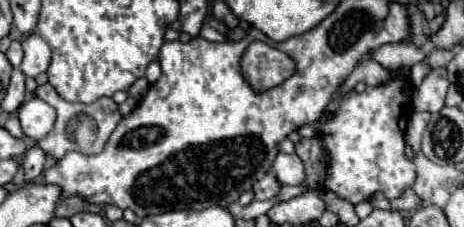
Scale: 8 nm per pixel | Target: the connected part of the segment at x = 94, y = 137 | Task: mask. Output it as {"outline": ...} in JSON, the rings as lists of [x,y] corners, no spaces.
{"outline":[[[49,83],[37,87],[35,95],[39,99],[47,101],[57,111],[55,127],[51,129],[51,133],[47,137],[43,137],[39,141],[39,147],[47,155],[53,155],[55,159],[61,159],[69,151],[79,151],[79,153],[85,153],[85,155],[97,155],[97,153],[101,153],[103,147],[105,147],[105,143],[107,143],[107,139],[109,139],[109,135],[111,135],[111,131],[121,121],[119,107],[117,107],[117,103],[111,97],[101,97],[95,103],[89,103],[89,105],[85,105],[85,103],[69,103],[69,101],[61,99],[57,95],[57,91]]]}

